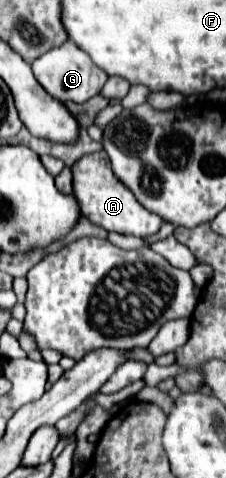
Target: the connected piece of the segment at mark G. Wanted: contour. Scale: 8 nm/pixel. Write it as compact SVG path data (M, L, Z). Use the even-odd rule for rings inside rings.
M70 39L64 45L50 49L42 57L38 57L32 63L32 71L34 71L34 77L38 79L38 83L46 89L46 93L50 93L52 97L56 97L62 103L64 101L74 101L74 103L88 101L90 97L100 93L100 89L104 87L104 83L108 79L108 75L90 61L88 53L78 49Z

